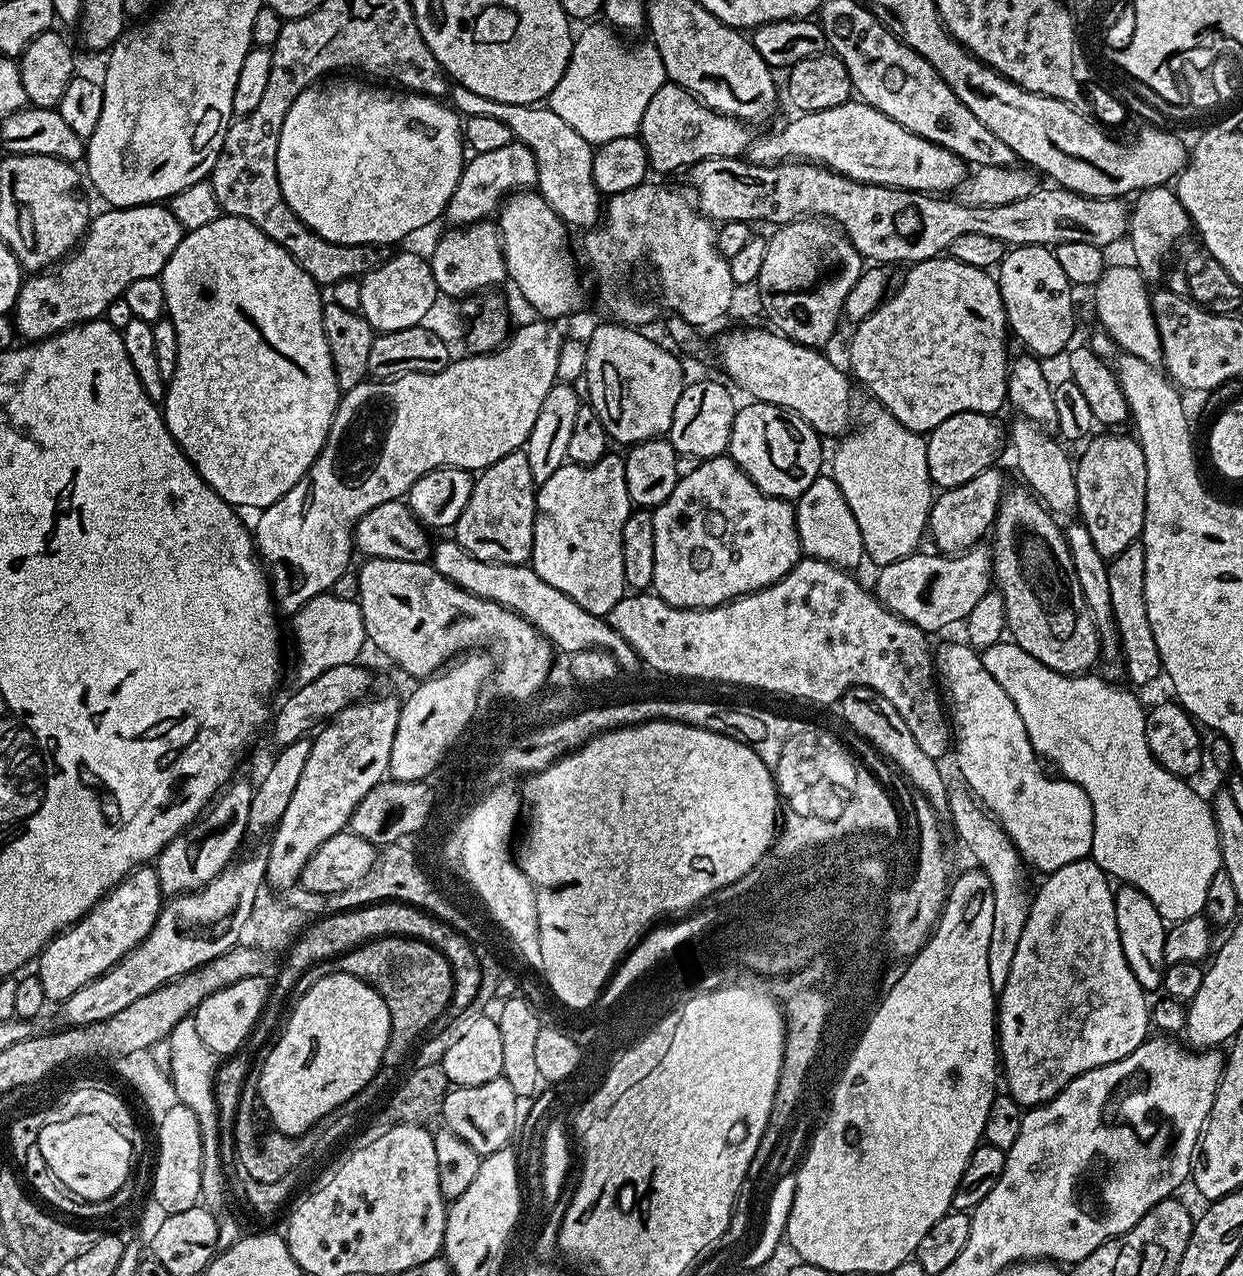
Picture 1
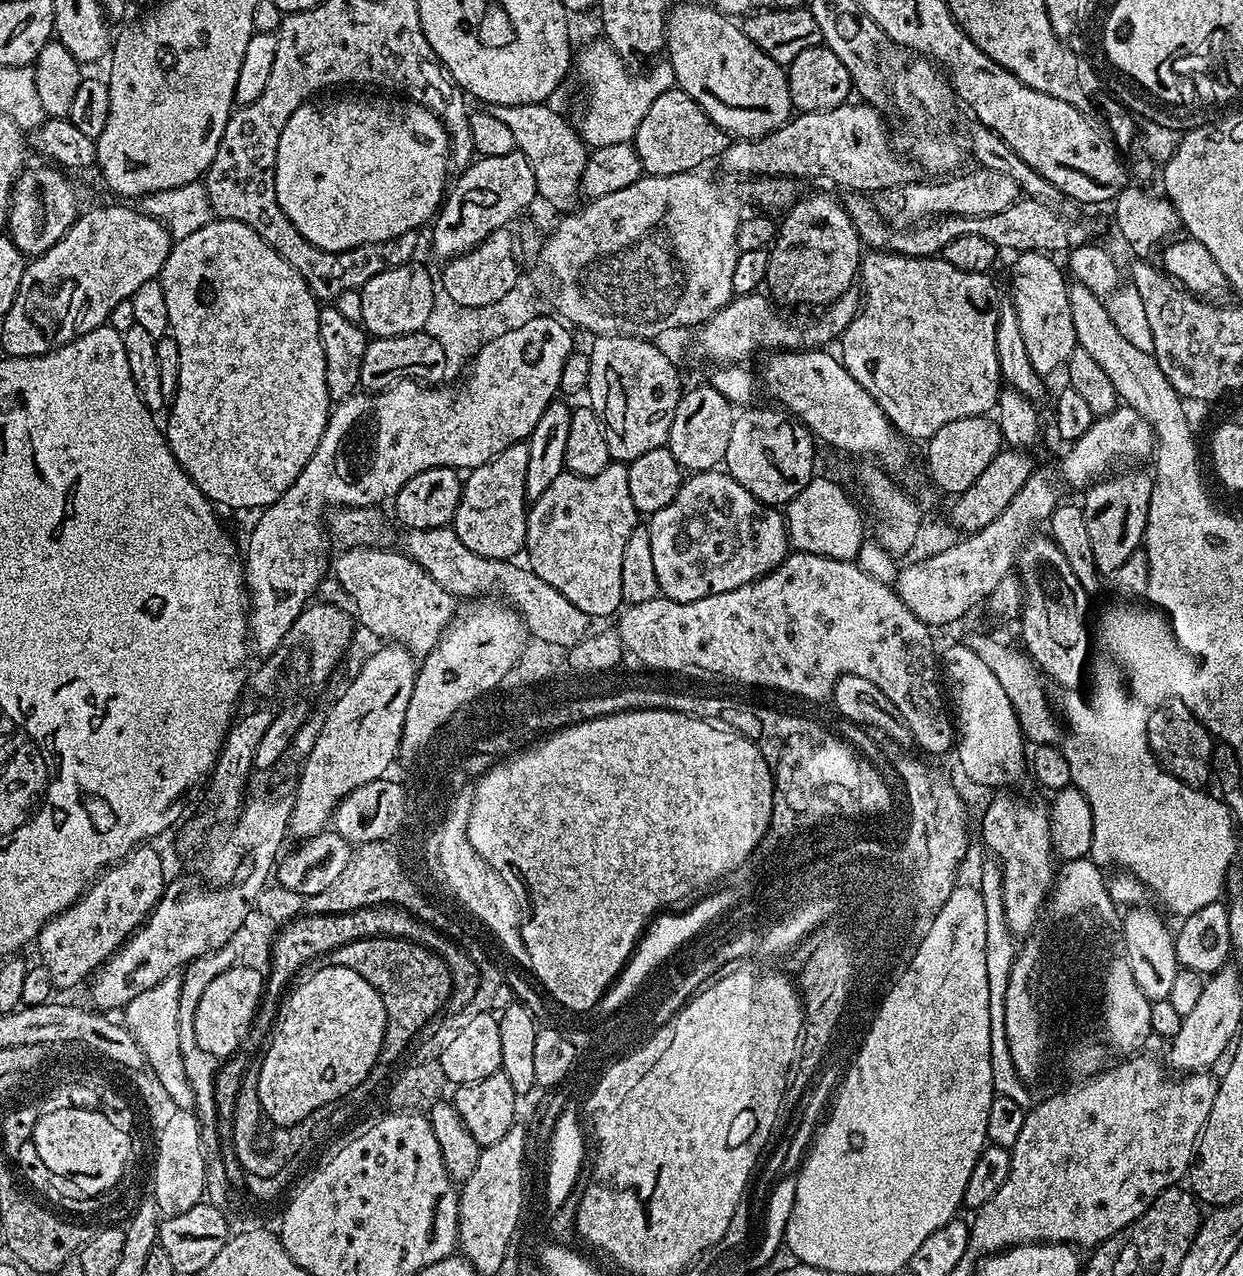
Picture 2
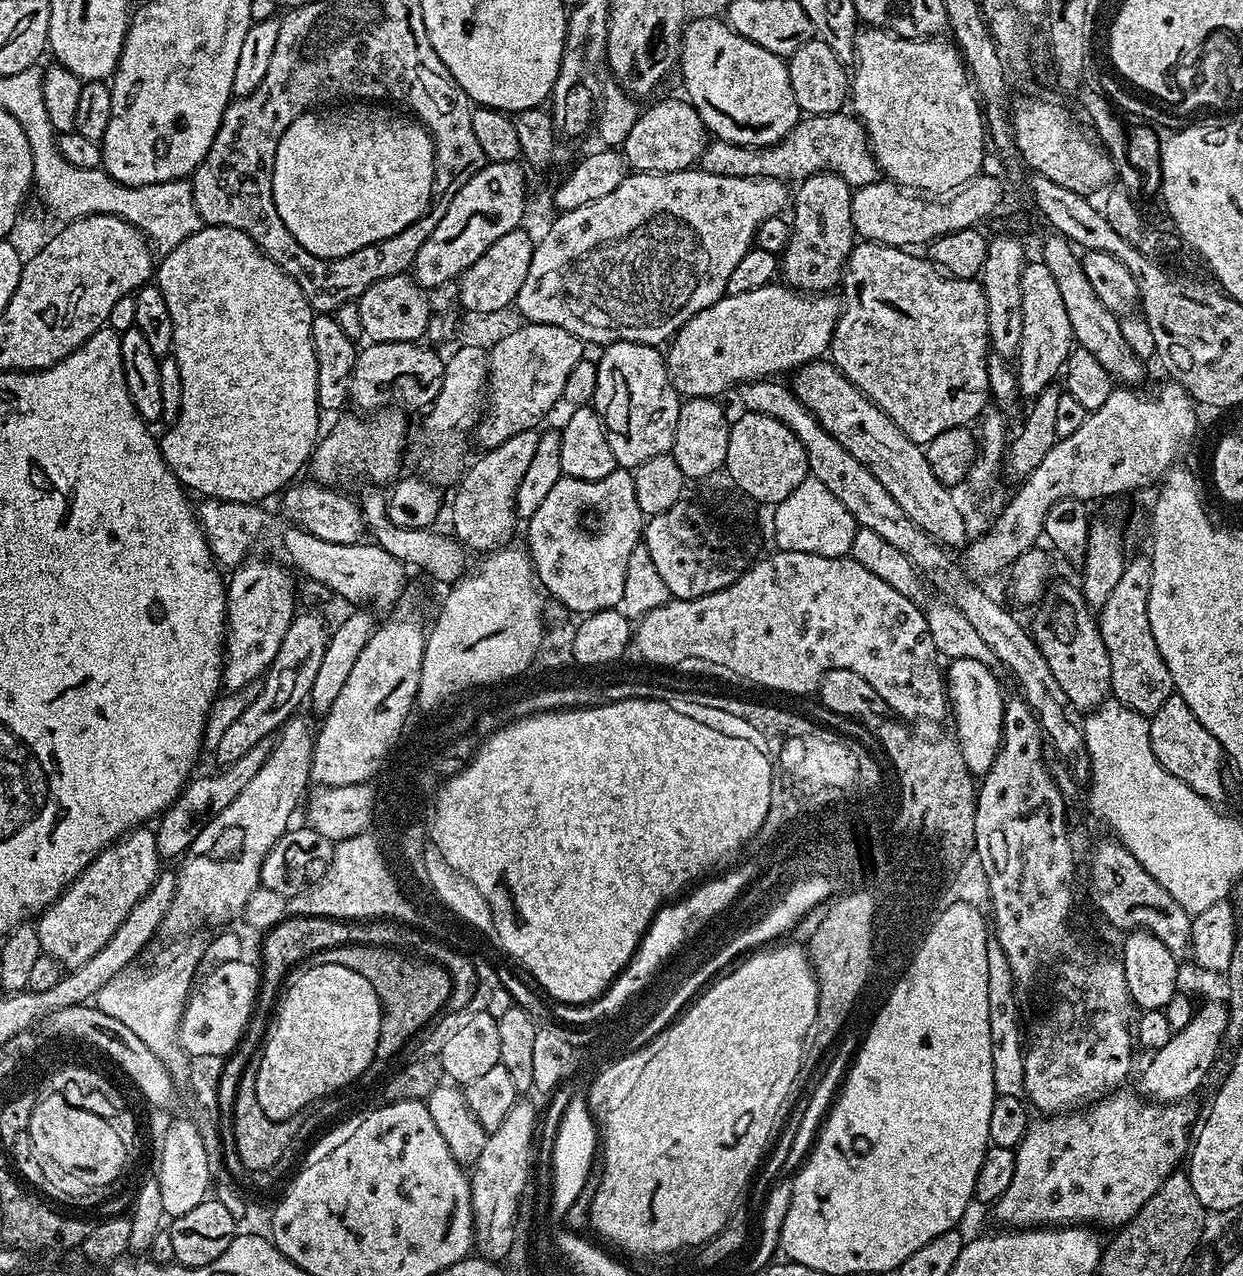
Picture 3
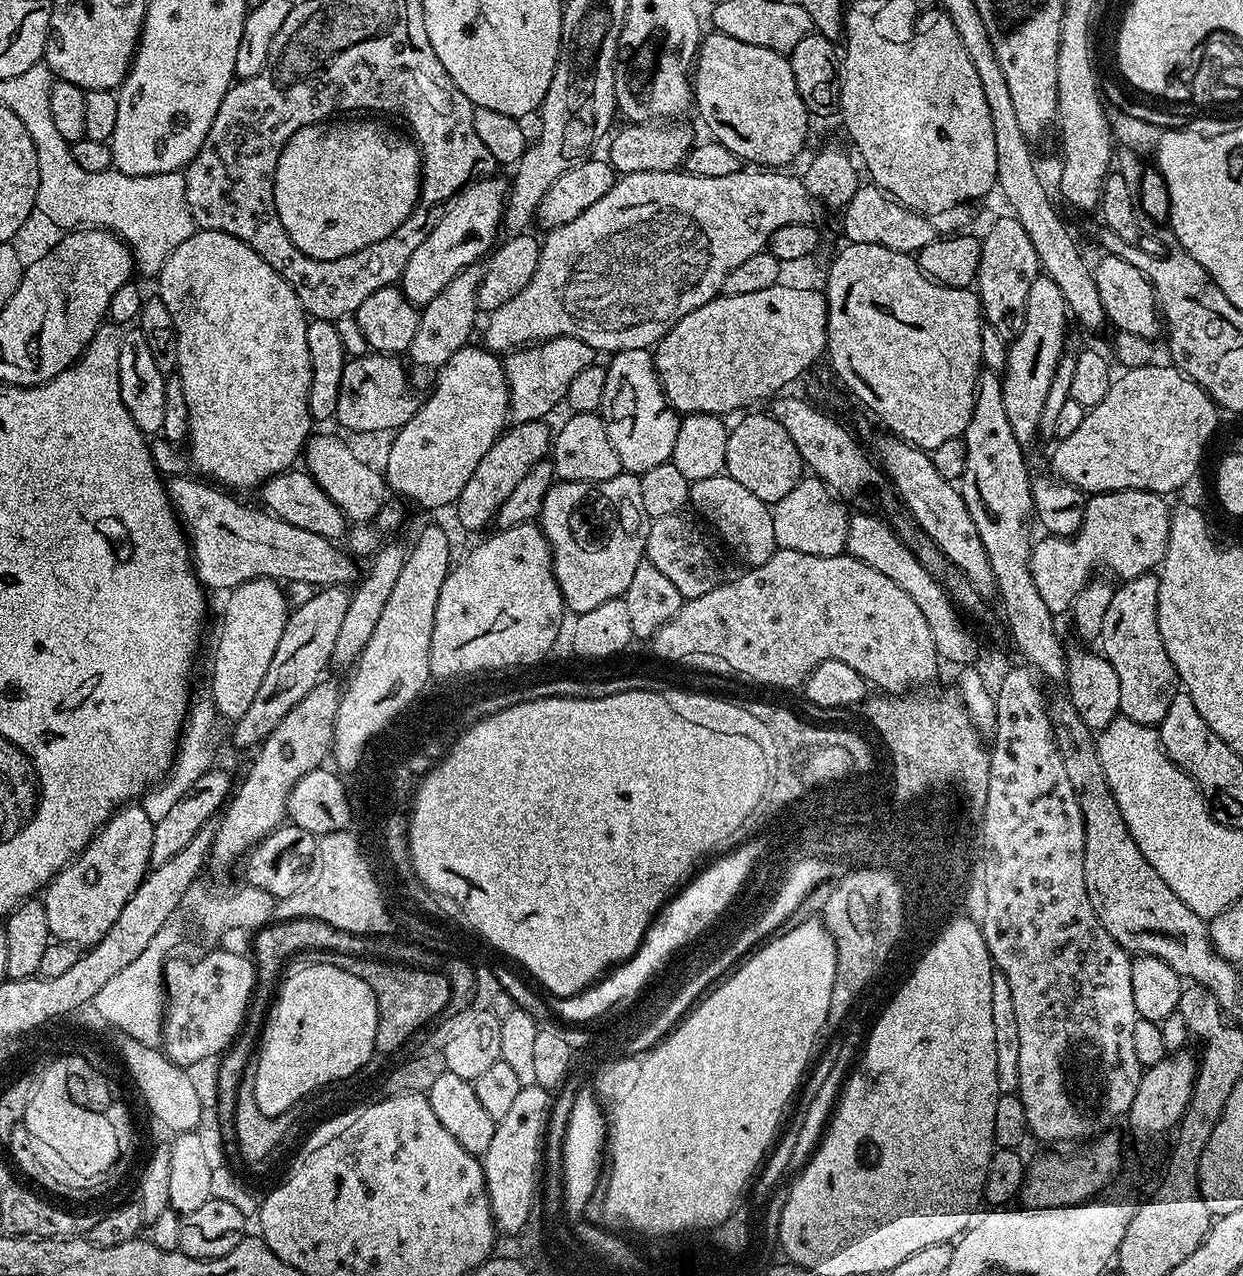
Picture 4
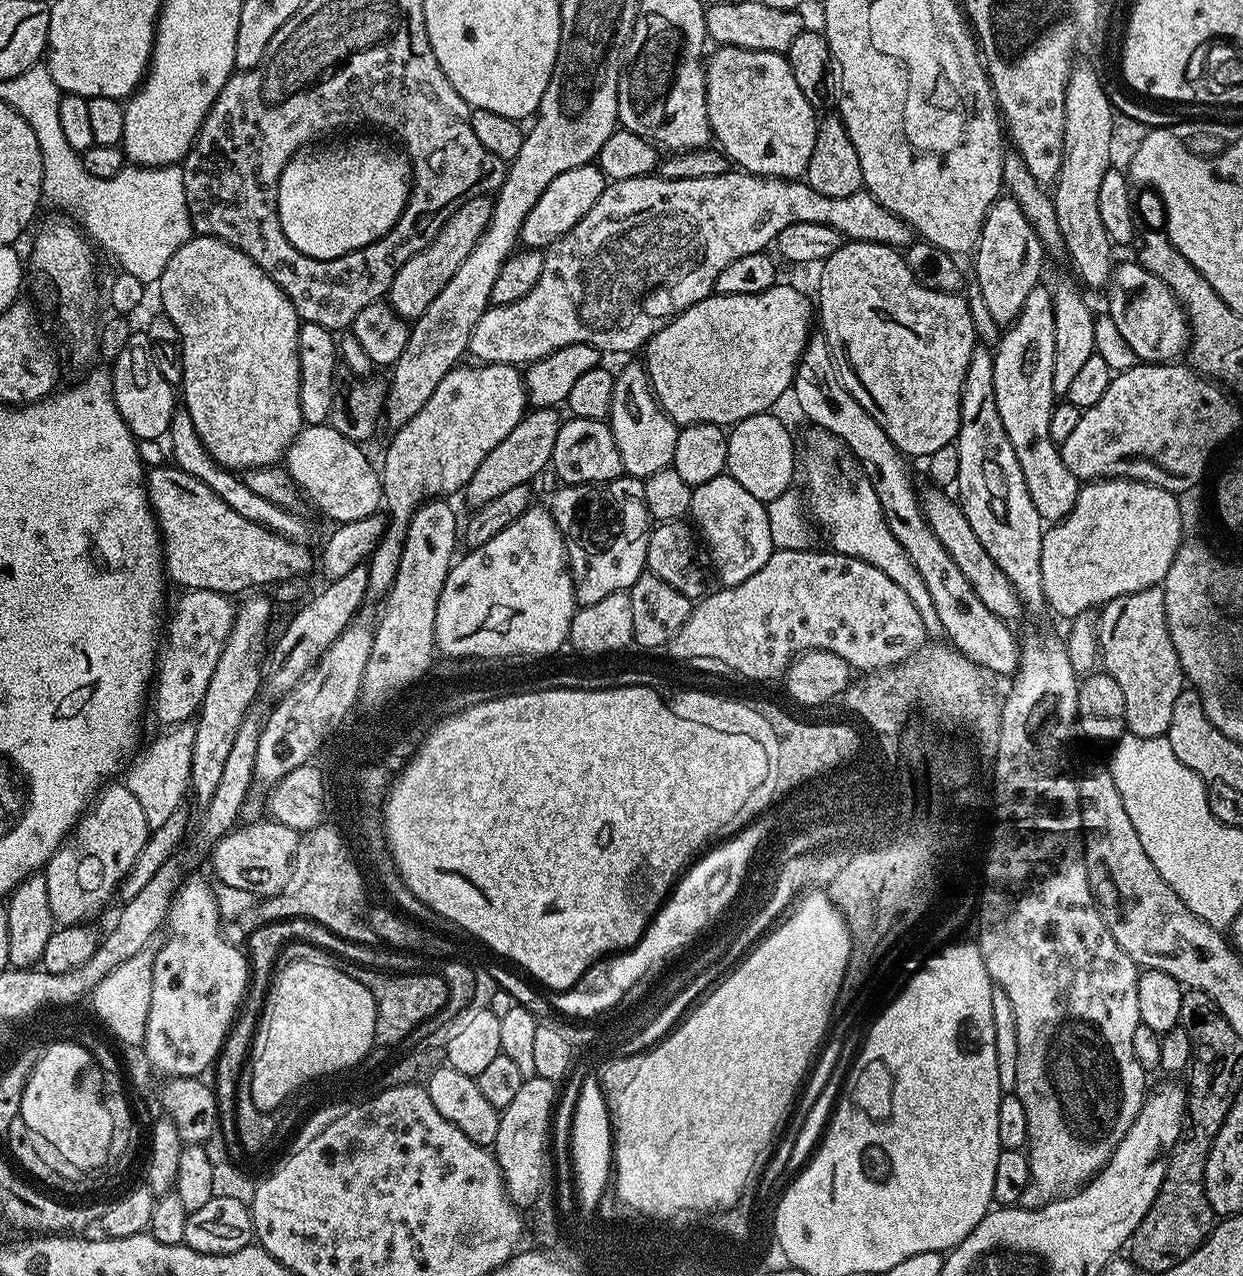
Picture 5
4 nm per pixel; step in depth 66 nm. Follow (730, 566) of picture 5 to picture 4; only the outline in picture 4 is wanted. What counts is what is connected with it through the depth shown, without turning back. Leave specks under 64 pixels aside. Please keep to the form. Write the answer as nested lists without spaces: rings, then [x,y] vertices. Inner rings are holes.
[[[716,473],[710,478],[691,481],[689,485],[689,503],[695,507],[724,538],[725,542],[740,556],[744,556],[745,565],[756,567],[765,564],[776,551],[772,513],[769,505],[761,502],[760,498],[751,494],[746,486],[739,485],[727,473]]]

